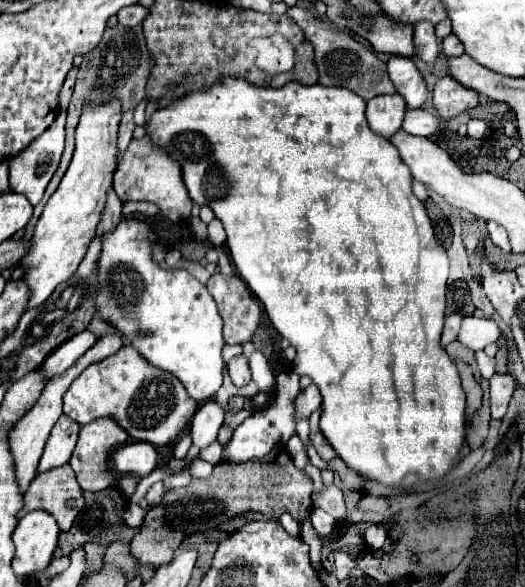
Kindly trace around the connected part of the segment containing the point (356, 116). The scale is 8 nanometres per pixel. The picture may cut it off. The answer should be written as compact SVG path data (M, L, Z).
M220 77L218 83L210 85L210 89L198 89L198 93L190 93L190 97L184 97L182 101L174 101L174 105L166 107L166 109L158 109L150 115L148 119L148 125L146 125L146 135L152 139L152 145L158 147L158 149L164 149L172 159L178 159L182 161L180 167L182 167L182 179L186 183L186 189L190 193L190 199L194 203L198 203L200 207L206 205L214 211L214 215L224 223L224 229L228 233L228 249L230 249L230 255L232 255L232 261L238 269L238 275L246 281L246 285L250 287L250 291L262 301L262 305L266 307L266 313L272 321L272 325L278 329L278 333L282 337L286 337L290 341L290 345L294 345L298 349L296 353L296 359L294 359L294 371L298 375L308 375L312 377L312 381L318 385L320 393L322 393L322 417L320 417L320 429L324 433L324 437L330 441L330 445L336 449L336 453L342 457L342 461L370 477L372 481L378 481L386 487L392 487L392 485L398 485L398 487L414 487L418 485L420 481L434 481L434 479L442 479L454 465L458 465L458 451L462 449L462 443L464 443L464 407L466 407L466 395L462 391L462 385L460 385L460 375L458 375L458 369L456 365L452 363L452 359L446 355L446 351L440 347L440 335L442 335L442 327L444 327L444 309L446 309L446 279L448 279L448 257L446 257L446 251L444 247L436 241L434 237L434 229L432 229L432 223L430 223L430 217L426 213L426 207L414 197L412 193L412 175L410 175L410 169L400 161L400 155L396 151L394 145L386 143L386 139L382 139L382 135L374 133L368 129L368 121L364 117L364 109L366 109L366 101L362 97L358 97L356 93L350 93L350 89L338 89L338 87L322 87L322 85L302 85L298 81L290 81L286 83L284 87L280 89L272 89L272 87L256 87L256 85L250 85L244 77Z

